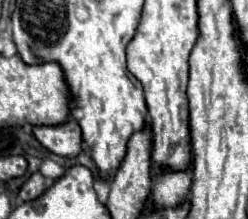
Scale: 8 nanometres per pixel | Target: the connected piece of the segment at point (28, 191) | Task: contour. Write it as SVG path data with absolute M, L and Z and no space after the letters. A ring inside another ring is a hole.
M34 173L34 175L22 185L22 189L20 189L20 199L22 199L22 201L34 201L34 199L36 199L40 193L44 193L52 183L54 183L52 179L46 179L46 177L42 177L40 173Z

